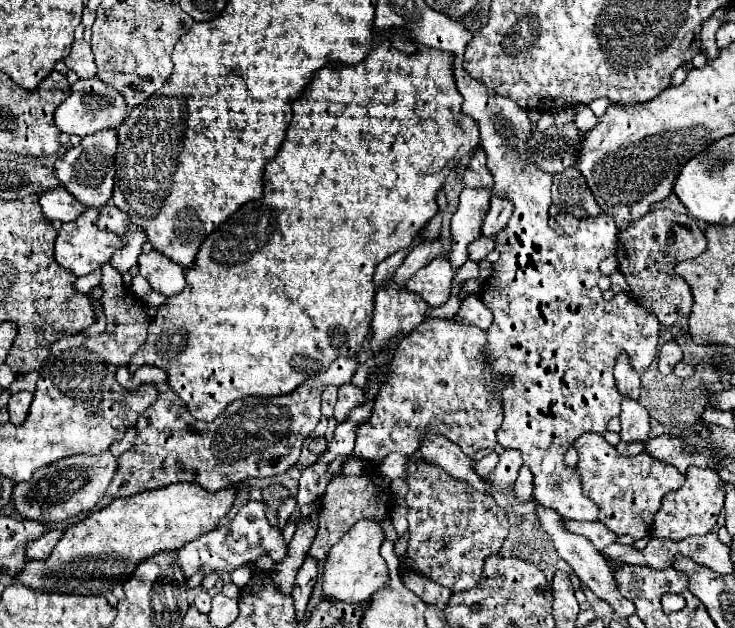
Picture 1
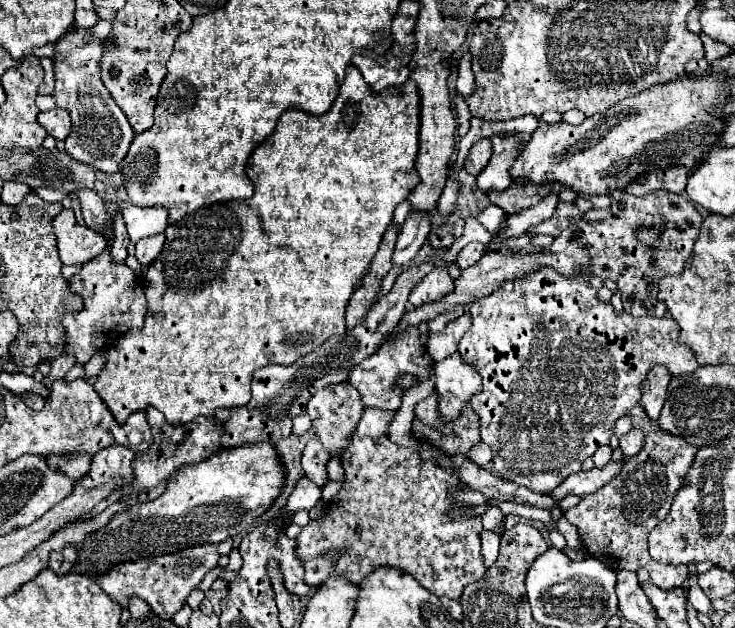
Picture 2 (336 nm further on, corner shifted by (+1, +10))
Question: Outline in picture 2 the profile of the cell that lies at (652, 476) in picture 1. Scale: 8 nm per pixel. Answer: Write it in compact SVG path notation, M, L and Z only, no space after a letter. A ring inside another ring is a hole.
M663 430L651 432L643 450L631 457L607 486L593 494L581 496L577 506L565 510L563 516L579 528L583 546L589 550L589 554L611 570L637 572L637 568L643 566L649 570L651 582L663 590L683 586L685 578L689 576L687 564L665 566L661 562L655 562L647 550L647 536L669 512L673 496L681 488L695 452L697 448L683 438L677 438Z

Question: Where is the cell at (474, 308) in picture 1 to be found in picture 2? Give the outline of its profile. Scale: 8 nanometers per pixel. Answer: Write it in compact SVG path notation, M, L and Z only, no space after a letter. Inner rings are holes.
M451 354L449 358L437 362L435 366L435 388L441 394L439 410L445 418L459 416L465 402L471 400L475 392L481 390L481 376L473 366L461 362L461 354Z

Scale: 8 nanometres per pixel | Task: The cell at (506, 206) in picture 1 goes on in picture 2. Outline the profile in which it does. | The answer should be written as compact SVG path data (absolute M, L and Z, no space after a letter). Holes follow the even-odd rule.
M471 242L459 252L457 264L459 264L459 268L467 268L467 266L475 264L483 254L485 254L485 246L481 242Z

